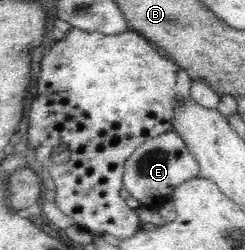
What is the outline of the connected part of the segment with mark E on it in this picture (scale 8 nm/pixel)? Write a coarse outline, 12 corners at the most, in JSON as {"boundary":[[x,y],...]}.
{"boundary":[[174,131],[149,138],[124,165],[141,206],[164,201],[200,165]]}

